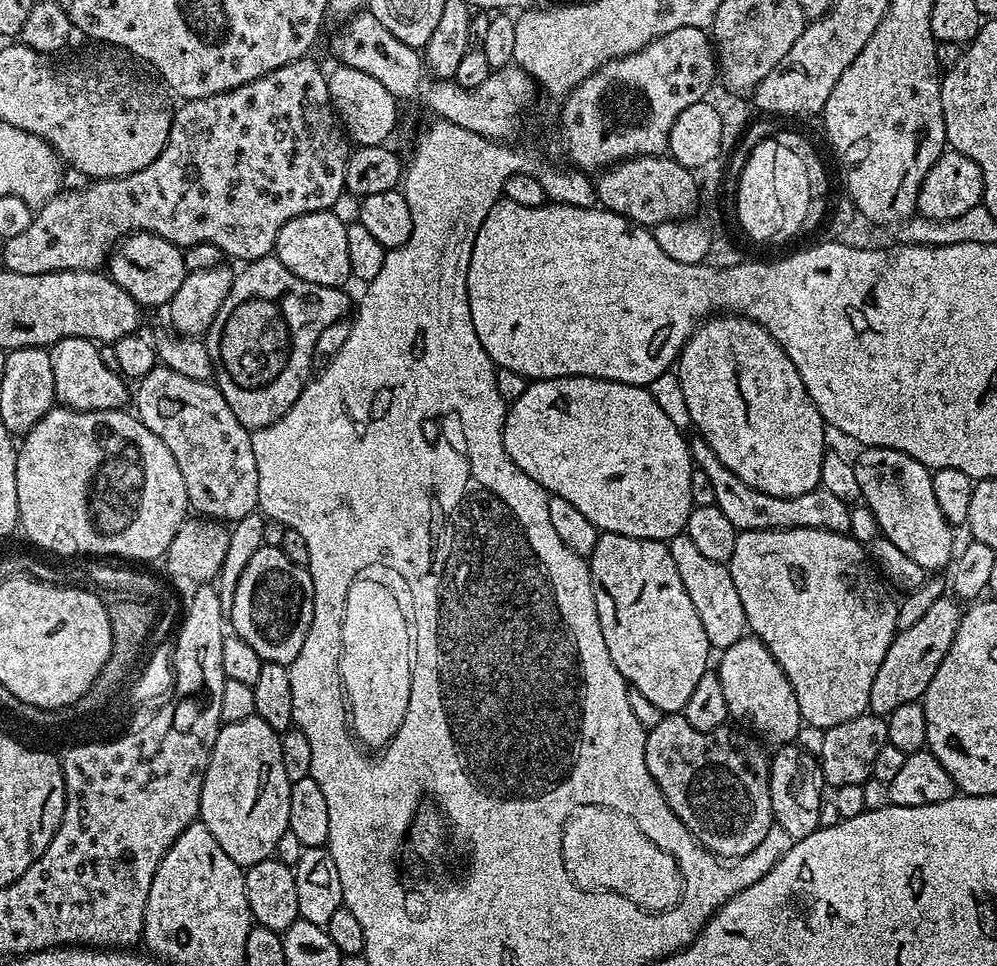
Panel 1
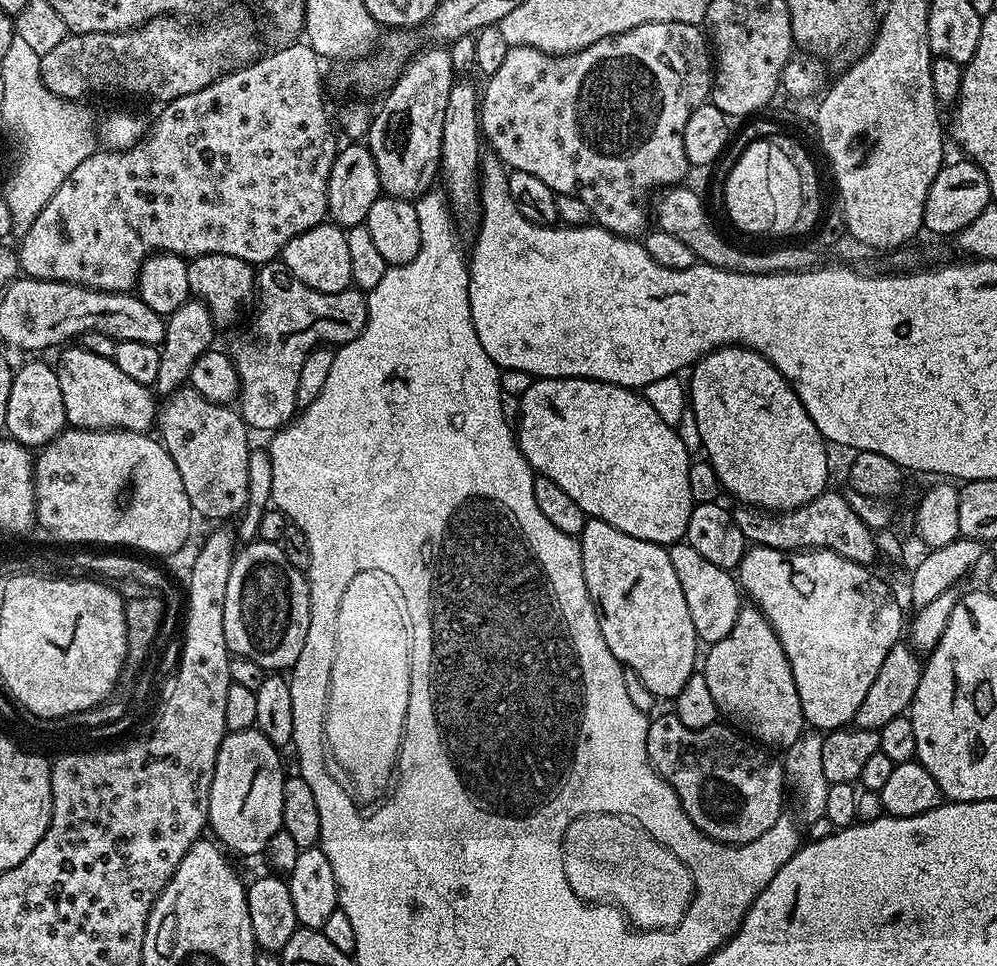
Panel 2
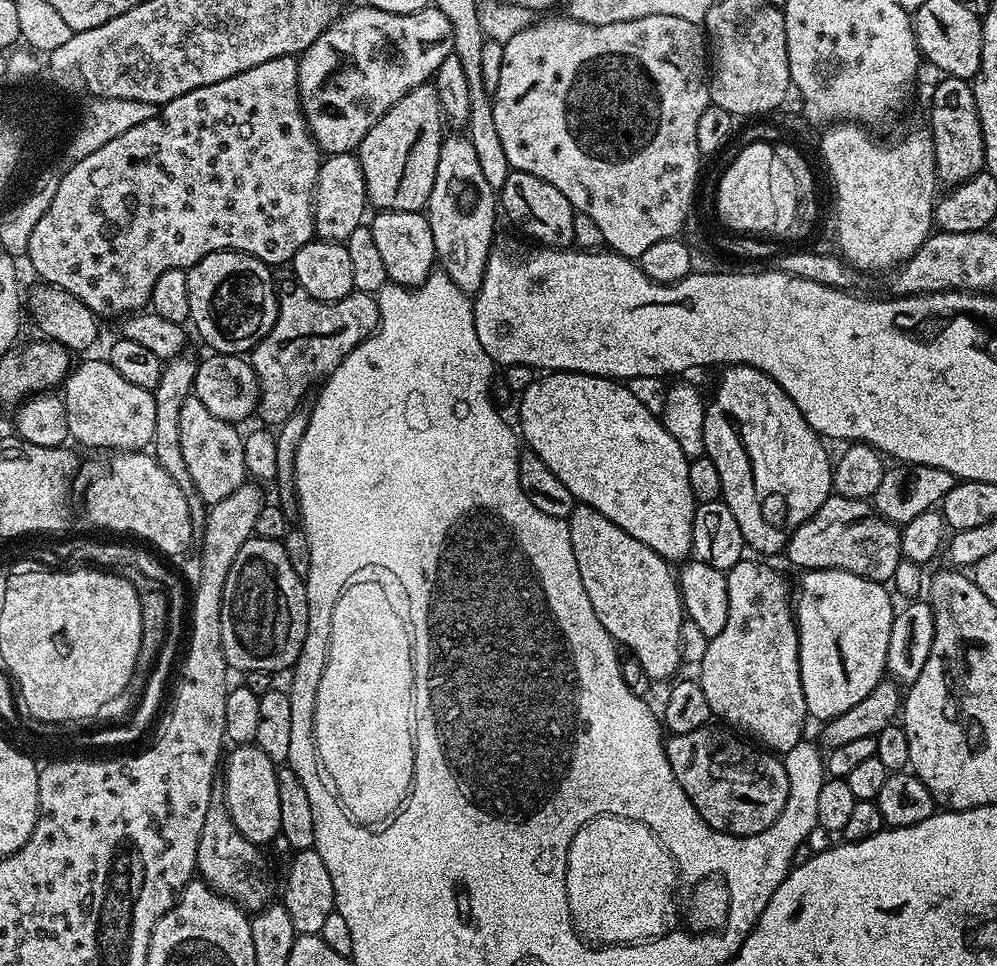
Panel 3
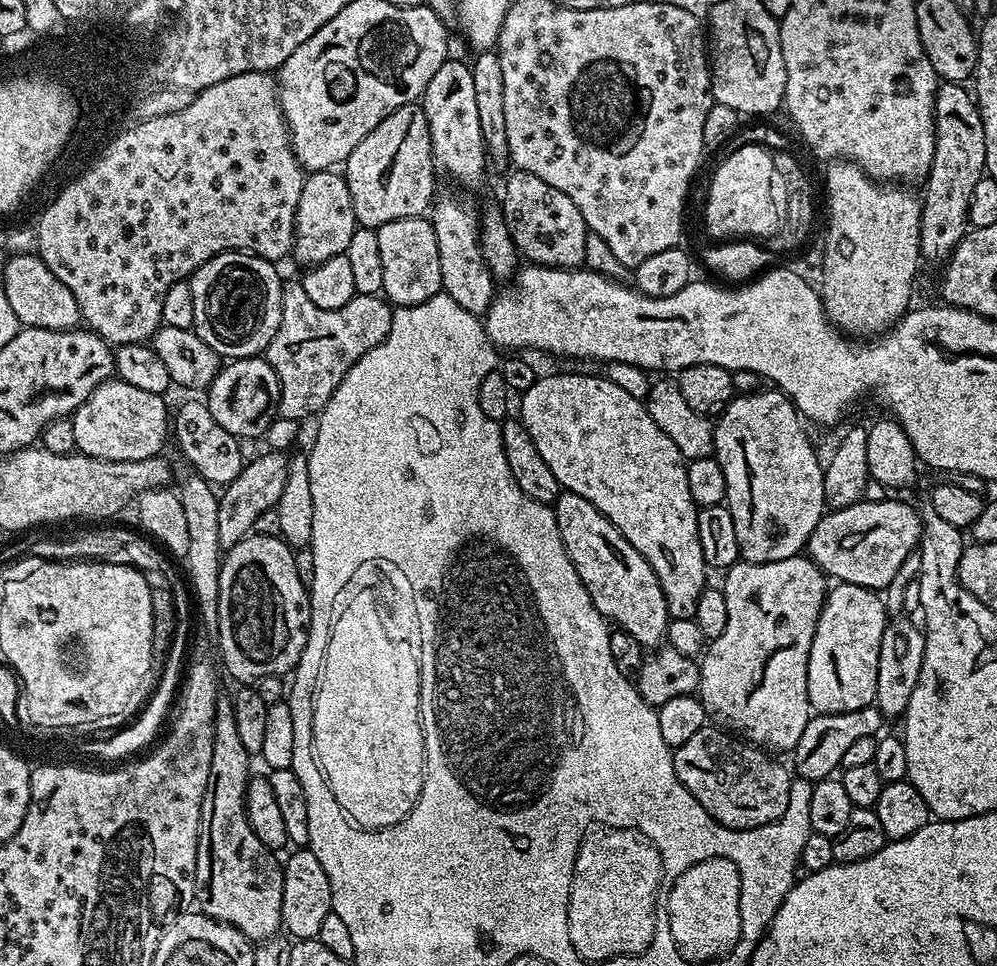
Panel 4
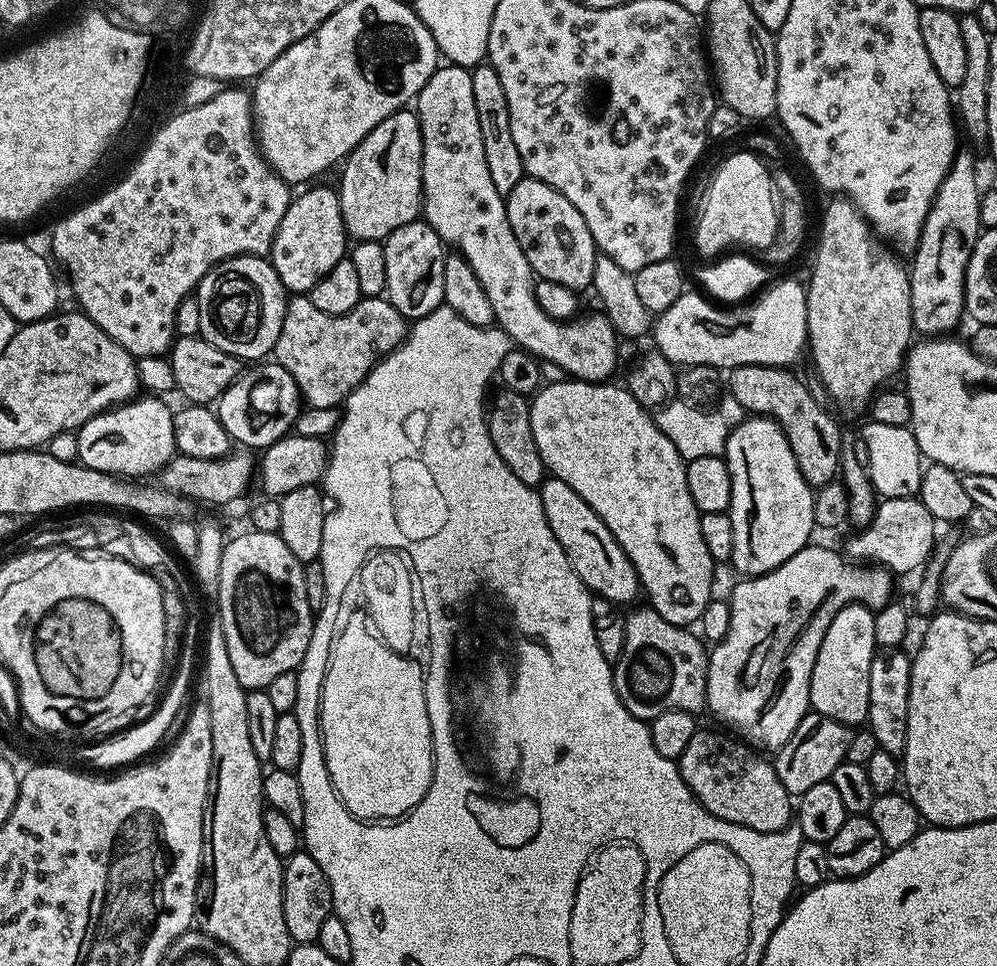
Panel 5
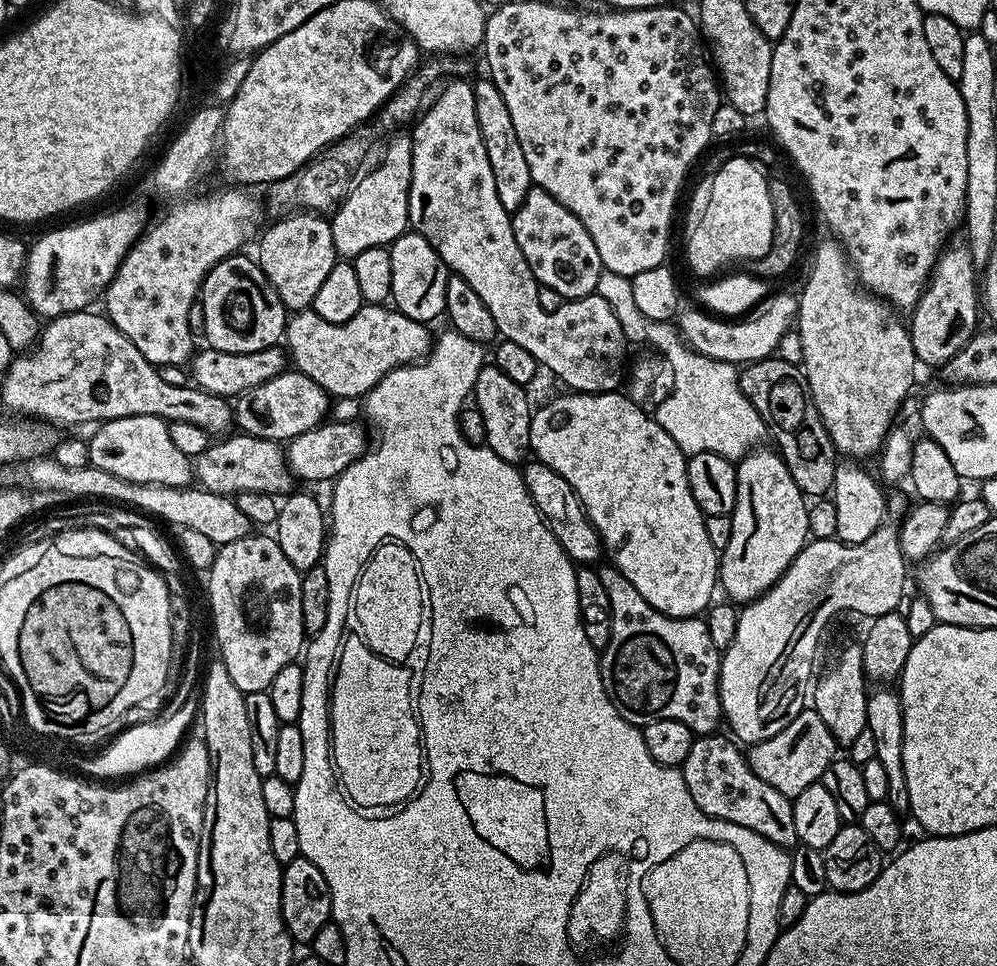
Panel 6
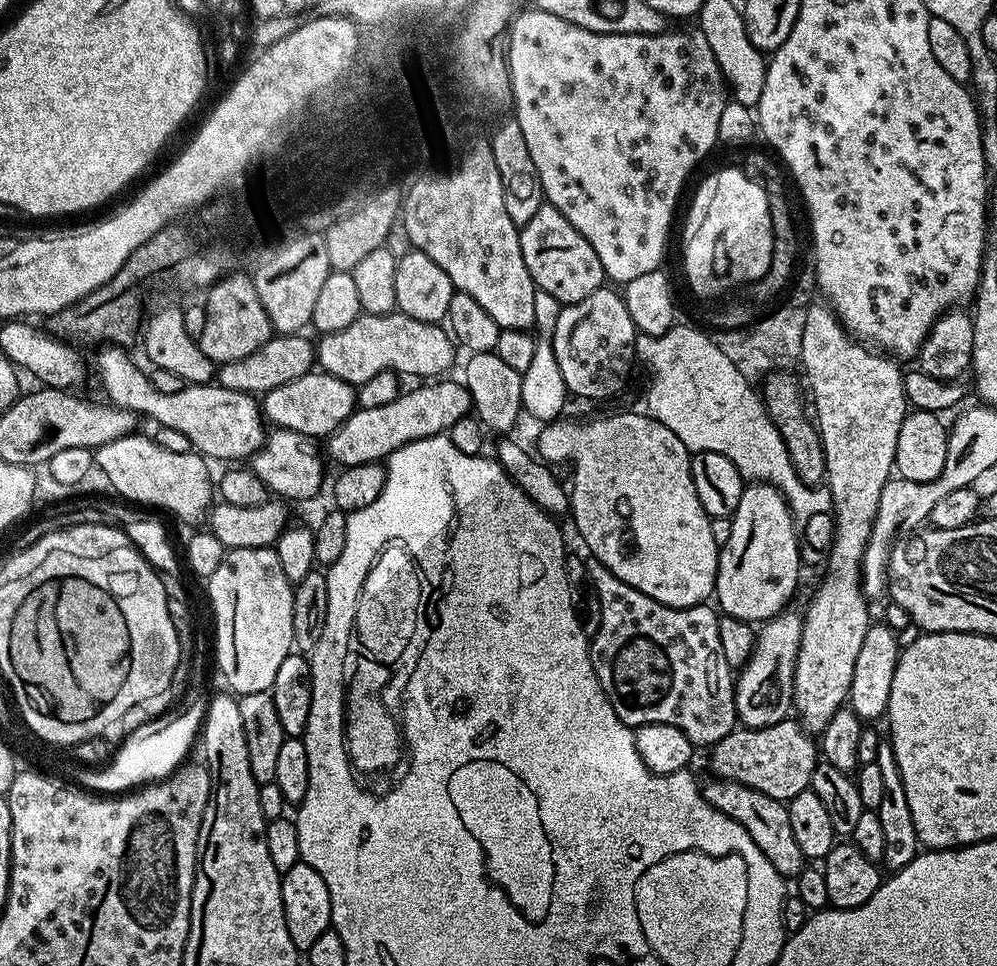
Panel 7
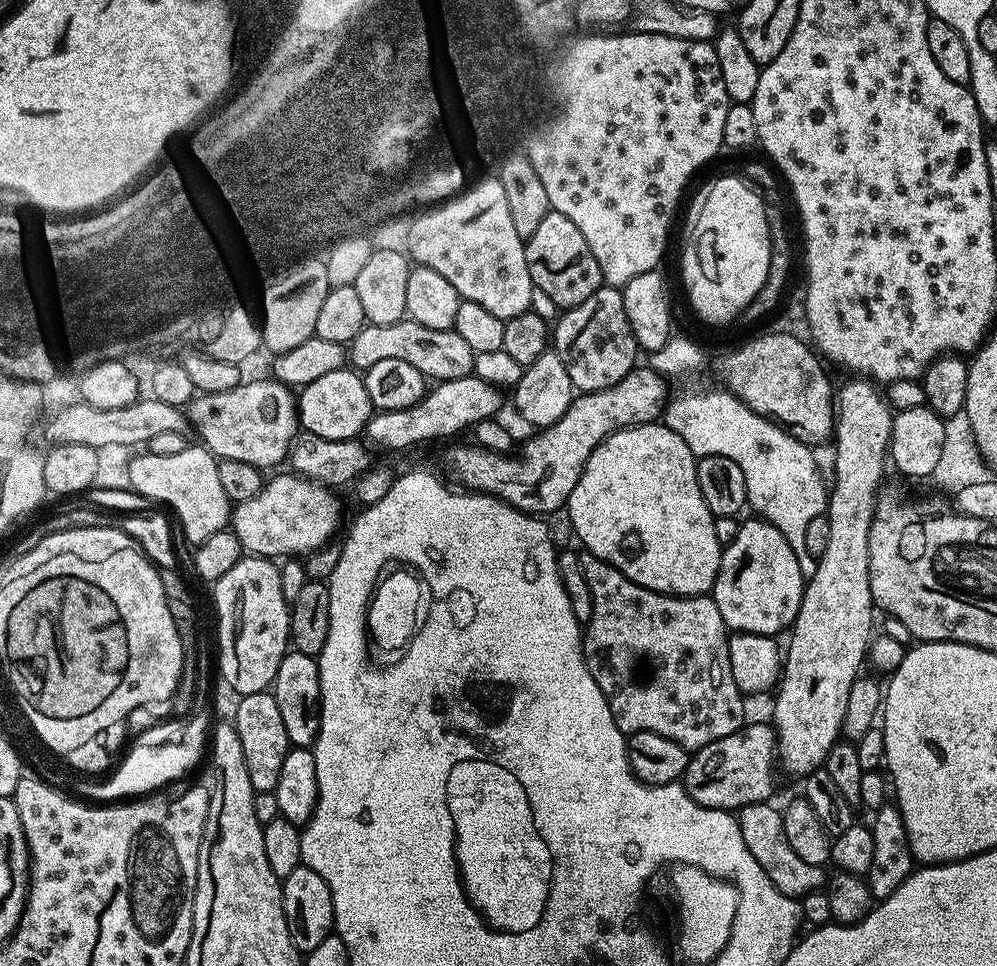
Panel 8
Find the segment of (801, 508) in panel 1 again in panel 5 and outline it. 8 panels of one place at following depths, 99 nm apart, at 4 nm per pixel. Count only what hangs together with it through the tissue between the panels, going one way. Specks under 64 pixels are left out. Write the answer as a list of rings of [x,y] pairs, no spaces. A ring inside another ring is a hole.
[[[911,496],[884,498],[879,501],[872,521],[861,532],[856,532],[845,542],[843,551],[852,562],[867,562],[879,565],[892,574],[912,572],[924,567],[937,544],[938,522],[926,510],[926,506],[918,498]]]

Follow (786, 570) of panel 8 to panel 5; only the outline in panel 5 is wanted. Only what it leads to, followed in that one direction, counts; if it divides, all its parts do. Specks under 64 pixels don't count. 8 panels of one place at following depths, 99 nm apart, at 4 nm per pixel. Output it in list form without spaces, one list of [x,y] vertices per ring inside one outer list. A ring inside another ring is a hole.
[[[766,416],[741,420],[728,435],[723,457],[732,483],[727,511],[734,526],[731,567],[736,567],[744,578],[774,571],[813,539],[814,489],[802,476],[786,434]]]

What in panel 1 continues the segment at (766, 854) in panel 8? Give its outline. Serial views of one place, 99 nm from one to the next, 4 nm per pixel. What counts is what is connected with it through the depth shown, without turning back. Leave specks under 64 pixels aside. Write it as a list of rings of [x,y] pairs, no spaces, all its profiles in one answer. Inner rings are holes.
[[[665,714],[662,722],[647,729],[647,733],[644,747],[646,770],[650,770],[658,790],[662,790],[666,802],[670,802],[670,810],[682,818],[686,830],[690,830],[696,841],[715,856],[735,858],[750,854],[750,850],[754,850],[754,846],[766,838],[766,830],[774,826],[768,786],[769,753],[764,753],[751,735],[743,736],[735,732],[732,726],[715,728],[709,732],[694,730],[683,714]]]

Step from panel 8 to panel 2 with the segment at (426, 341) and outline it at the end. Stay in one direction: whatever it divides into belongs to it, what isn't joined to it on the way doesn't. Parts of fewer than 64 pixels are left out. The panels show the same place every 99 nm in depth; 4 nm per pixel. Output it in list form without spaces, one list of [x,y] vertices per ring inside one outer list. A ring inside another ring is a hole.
[[[283,263],[265,264],[258,272],[258,300],[260,313],[256,316],[256,325],[249,330],[248,336],[240,340],[236,349],[231,349],[232,364],[240,379],[238,411],[249,429],[275,433],[285,427],[297,415],[295,404],[298,378],[307,356],[321,346],[339,346],[348,344],[358,334],[362,334],[368,325],[368,298],[361,289],[353,286],[338,294],[326,294],[303,284]]]

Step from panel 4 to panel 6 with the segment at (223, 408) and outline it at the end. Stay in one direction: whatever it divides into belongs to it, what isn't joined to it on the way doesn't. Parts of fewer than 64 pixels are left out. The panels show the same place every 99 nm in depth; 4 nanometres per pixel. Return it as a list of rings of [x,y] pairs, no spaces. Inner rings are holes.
[[[286,370],[270,382],[262,382],[252,392],[246,392],[234,404],[234,424],[243,435],[287,442],[306,430],[325,423],[330,412],[330,397],[306,374]]]

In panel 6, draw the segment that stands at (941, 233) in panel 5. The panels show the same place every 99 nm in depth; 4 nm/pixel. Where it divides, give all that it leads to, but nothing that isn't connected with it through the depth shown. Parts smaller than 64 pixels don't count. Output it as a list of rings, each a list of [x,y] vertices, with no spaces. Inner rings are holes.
[[[964,244],[949,245],[936,260],[928,285],[911,311],[912,318],[908,320],[911,345],[914,346],[917,361],[921,365],[943,367],[976,334],[978,314],[978,272],[974,269],[971,252]]]

